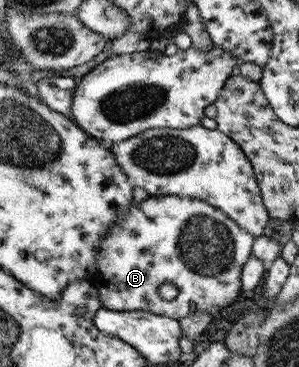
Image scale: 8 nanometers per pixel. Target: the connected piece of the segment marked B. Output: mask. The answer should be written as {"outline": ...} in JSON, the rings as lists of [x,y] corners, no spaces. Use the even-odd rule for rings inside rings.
{"outline":[[[177,195],[148,196],[142,202],[133,202],[131,207],[109,228],[101,240],[95,256],[95,276],[102,308],[113,311],[145,311],[180,320],[198,310],[218,316],[218,312],[232,304],[240,292],[240,273],[244,262],[251,255],[254,237],[232,222],[220,209],[203,200]],[[162,283],[172,283],[178,291],[171,301],[162,300],[157,288]]]}

